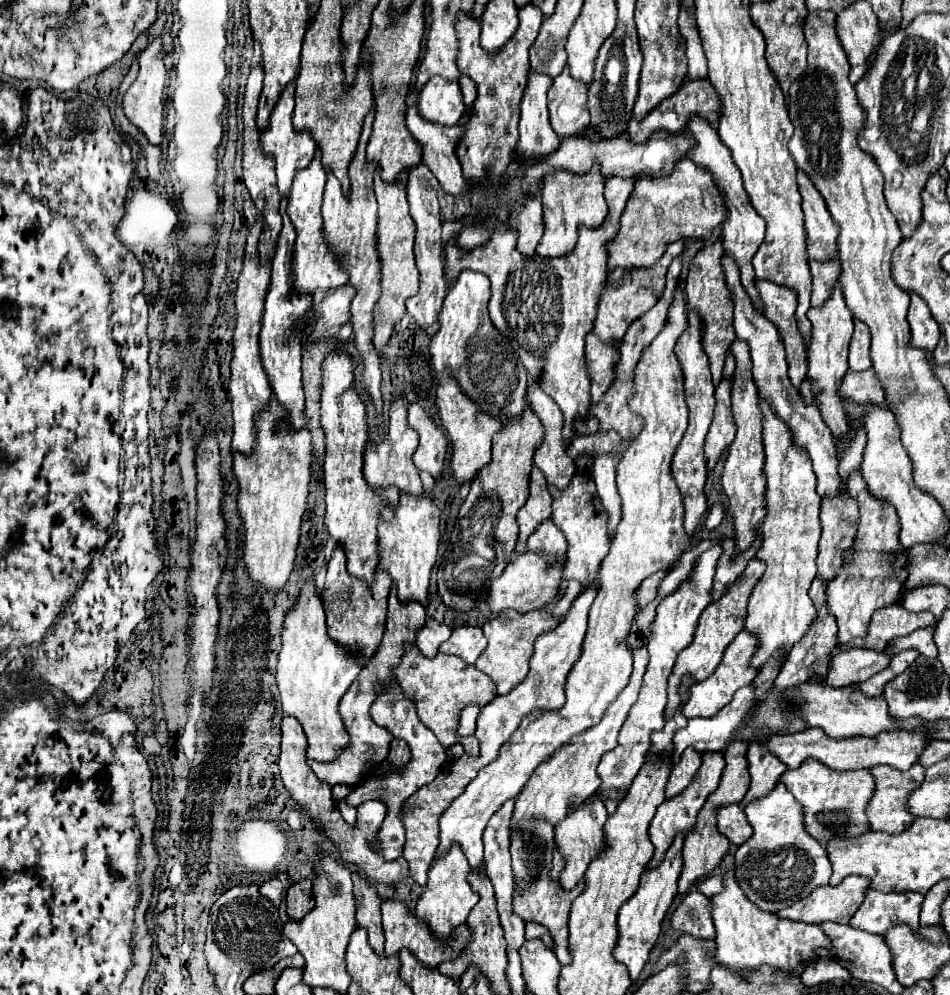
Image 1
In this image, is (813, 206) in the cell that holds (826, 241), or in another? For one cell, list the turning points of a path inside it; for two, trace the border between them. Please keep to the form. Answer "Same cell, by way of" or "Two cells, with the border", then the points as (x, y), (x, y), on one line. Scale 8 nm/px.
Same cell, by way of (824, 223)

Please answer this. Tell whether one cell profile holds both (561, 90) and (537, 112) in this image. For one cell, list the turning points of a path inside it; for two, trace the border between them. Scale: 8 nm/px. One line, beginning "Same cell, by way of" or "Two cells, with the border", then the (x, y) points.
Two cells, with the border (553, 79), (552, 87), (547, 93), (547, 107), (552, 128), (559, 136), (559, 139), (562, 140)

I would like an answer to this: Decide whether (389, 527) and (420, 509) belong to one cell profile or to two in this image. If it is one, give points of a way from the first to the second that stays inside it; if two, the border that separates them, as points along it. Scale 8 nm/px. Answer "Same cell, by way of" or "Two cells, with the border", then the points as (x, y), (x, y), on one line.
Same cell, by way of (402, 535)

